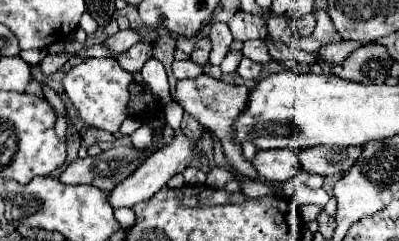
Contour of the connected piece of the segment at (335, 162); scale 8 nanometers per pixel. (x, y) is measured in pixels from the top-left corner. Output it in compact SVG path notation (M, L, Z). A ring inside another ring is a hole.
M318 145L314 149L300 149L298 161L304 173L316 173L316 175L342 175L346 173L354 161L360 157L362 149L358 147L346 147L346 149L330 149L324 145Z

